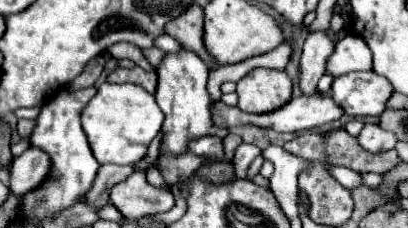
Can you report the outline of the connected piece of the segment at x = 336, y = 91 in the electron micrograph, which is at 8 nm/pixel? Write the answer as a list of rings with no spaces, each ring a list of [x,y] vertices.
[[[374,71],[340,75],[334,79],[330,91],[334,103],[350,117],[380,115],[390,93],[390,83],[380,75],[374,75]]]

